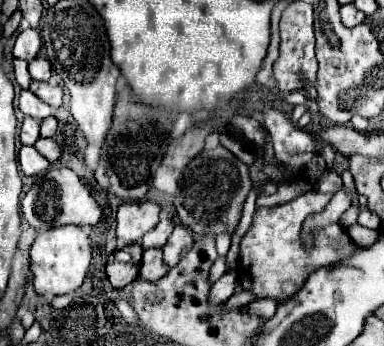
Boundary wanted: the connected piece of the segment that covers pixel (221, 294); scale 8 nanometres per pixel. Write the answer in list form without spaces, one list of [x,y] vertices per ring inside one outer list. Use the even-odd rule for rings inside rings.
[[[227,271],[217,283],[211,285],[209,305],[219,305],[219,303],[227,301],[233,295],[235,285],[237,285],[237,273],[235,271]]]

